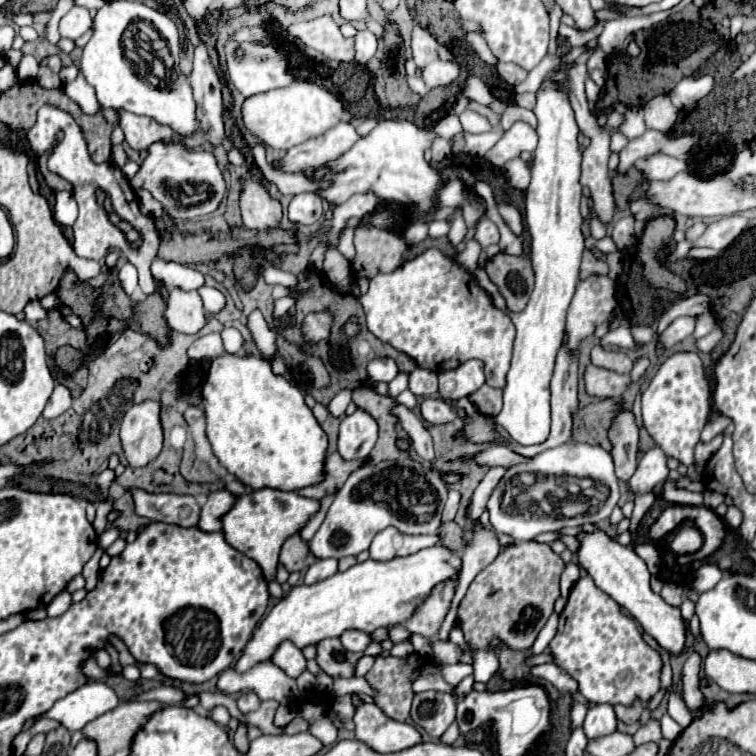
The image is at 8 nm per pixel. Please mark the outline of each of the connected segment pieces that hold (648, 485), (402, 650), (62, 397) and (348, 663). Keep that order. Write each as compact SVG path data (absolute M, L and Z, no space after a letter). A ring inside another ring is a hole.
M653 448L647 452L639 454L639 466L637 472L633 474L633 480L629 482L629 488L639 494L639 492L651 492L653 486L661 484L669 474L667 468L667 456L661 452L661 448Z
M410 641L395 643L390 651L392 656L404 658L414 653L413 645Z
M57 384L45 410L43 410L43 418L57 418L61 412L65 412L73 402L73 396L71 396L71 390L63 384Z
M325 638L325 640L317 642L317 658L315 660L317 660L319 668L333 678L353 676L353 664L361 656L363 654L345 650L339 638Z

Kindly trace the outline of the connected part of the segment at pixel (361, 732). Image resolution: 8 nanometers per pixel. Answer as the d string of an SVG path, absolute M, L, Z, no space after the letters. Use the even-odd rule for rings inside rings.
M361 704L353 716L357 740L377 752L401 752L421 744L421 734L413 724L389 720L375 704Z

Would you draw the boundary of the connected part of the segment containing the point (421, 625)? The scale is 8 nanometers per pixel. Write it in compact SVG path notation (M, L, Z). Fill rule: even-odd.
M437 588L437 592L433 592L433 596L429 596L429 600L425 600L421 608L417 608L417 616L413 616L409 624L405 624L407 630L423 634L425 638L435 638L449 610L453 594L455 588Z

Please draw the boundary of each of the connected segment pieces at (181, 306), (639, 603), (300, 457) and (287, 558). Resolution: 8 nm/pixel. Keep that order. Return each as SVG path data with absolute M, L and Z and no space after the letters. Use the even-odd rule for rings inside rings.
M167 292L167 324L179 334L197 334L207 324L207 310L199 292Z
M595 528L593 532L579 532L579 550L577 558L579 564L587 570L587 574L595 580L595 584L607 592L619 606L623 606L631 616L641 624L641 628L657 640L657 644L673 656L679 656L687 650L687 626L681 616L681 608L675 608L667 604L659 594L655 594L649 586L651 574L645 566L645 562L633 552L629 546L621 546L617 540L607 536L603 530Z
M219 356L211 362L203 386L203 408L207 418L207 438L219 462L251 490L275 488L297 492L325 480L327 434L303 400L303 392L291 386L283 376L271 372L269 362L255 356Z
M291 536L283 548L281 548L281 556L279 562L289 570L289 572L301 572L303 568L311 566L315 562L315 558L309 554L307 544L297 536Z

